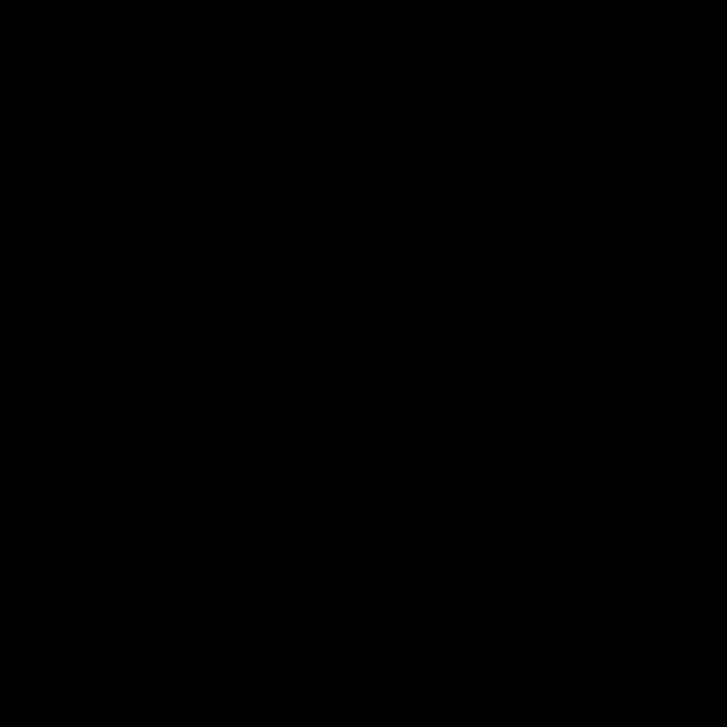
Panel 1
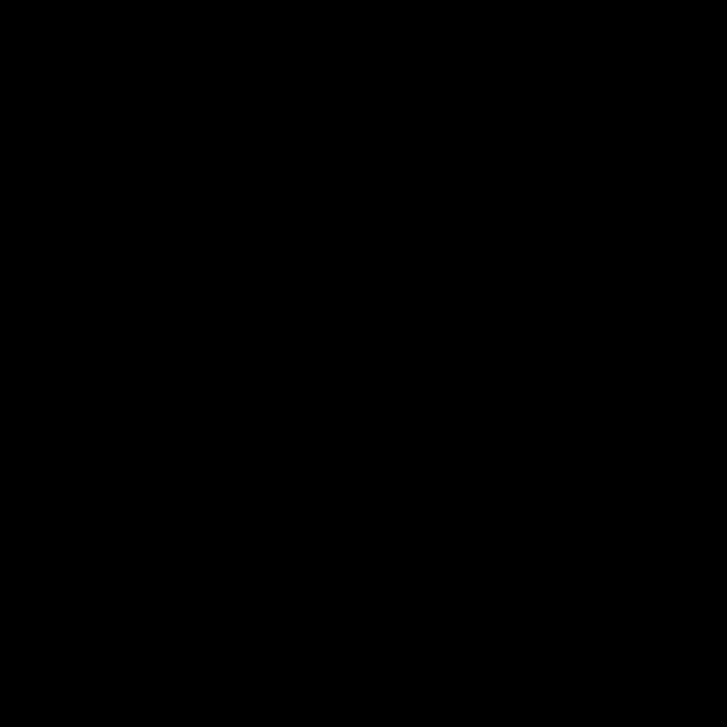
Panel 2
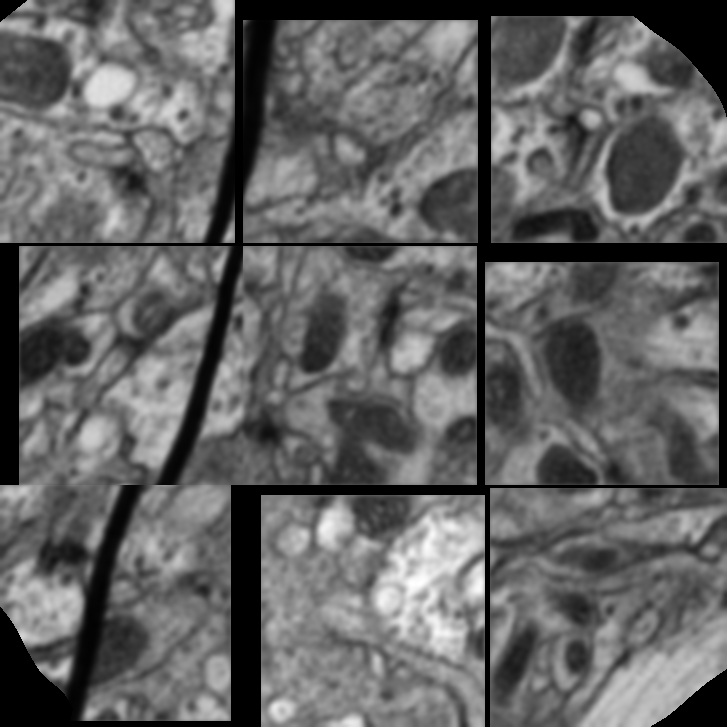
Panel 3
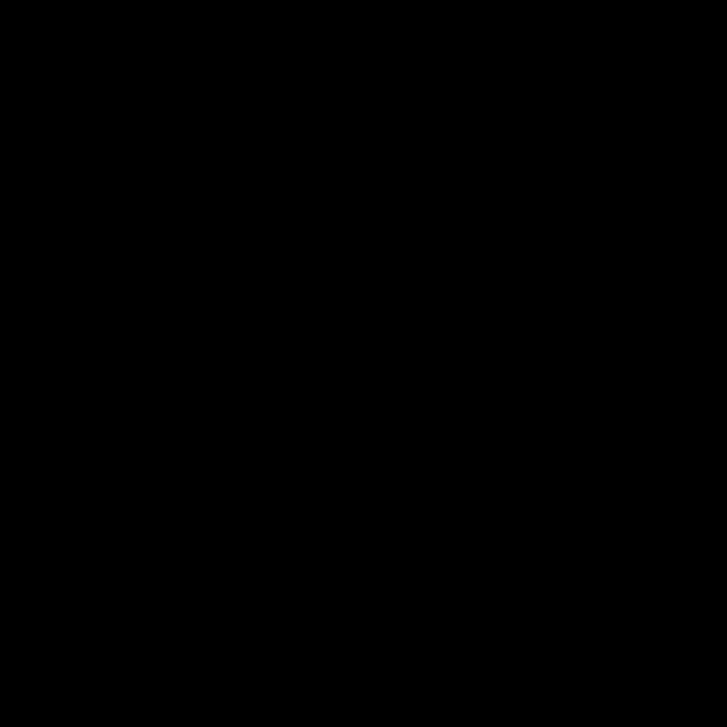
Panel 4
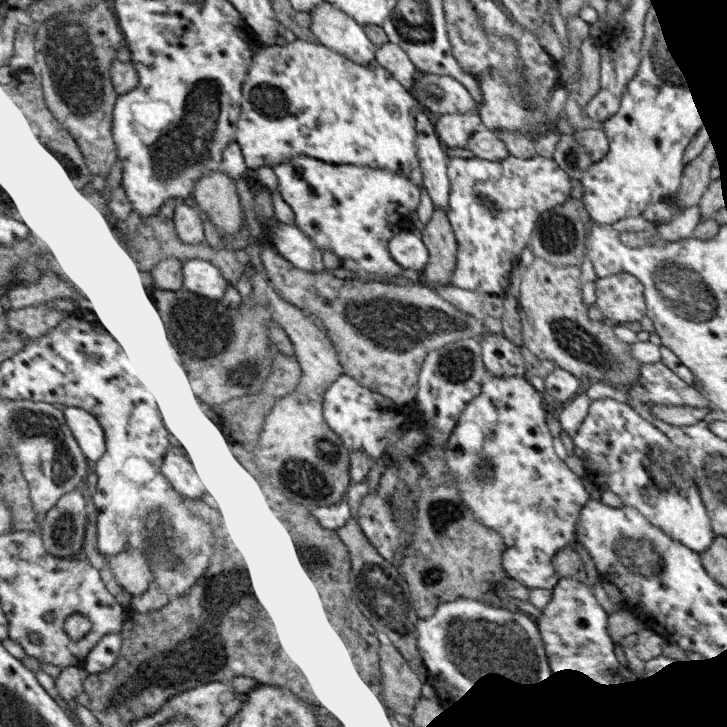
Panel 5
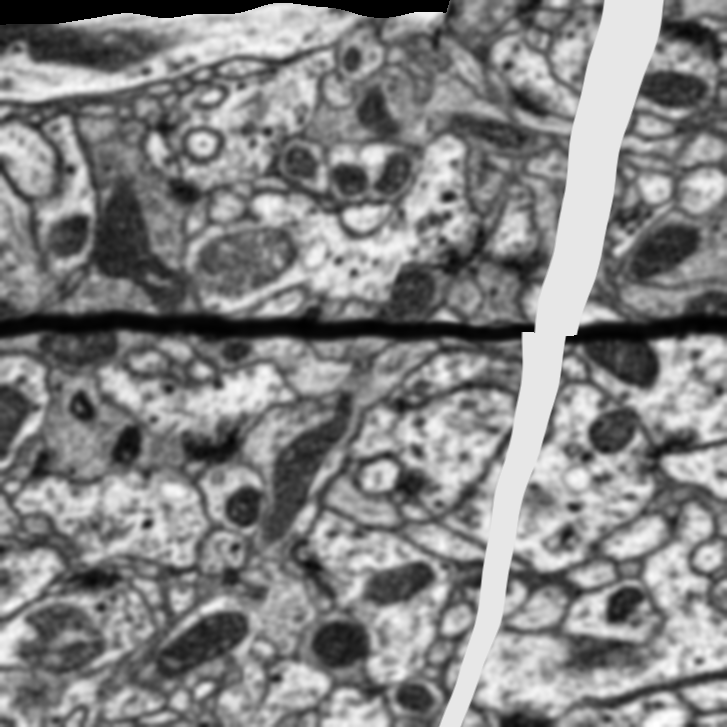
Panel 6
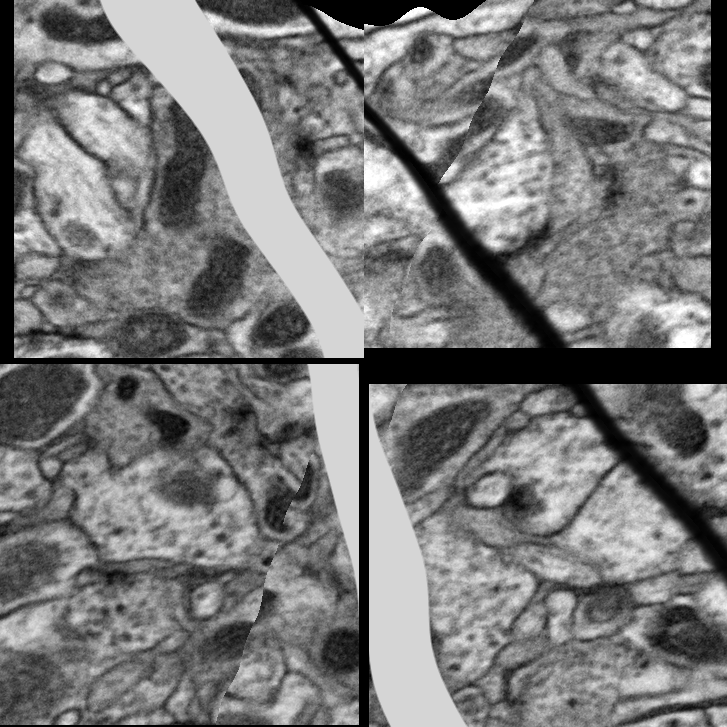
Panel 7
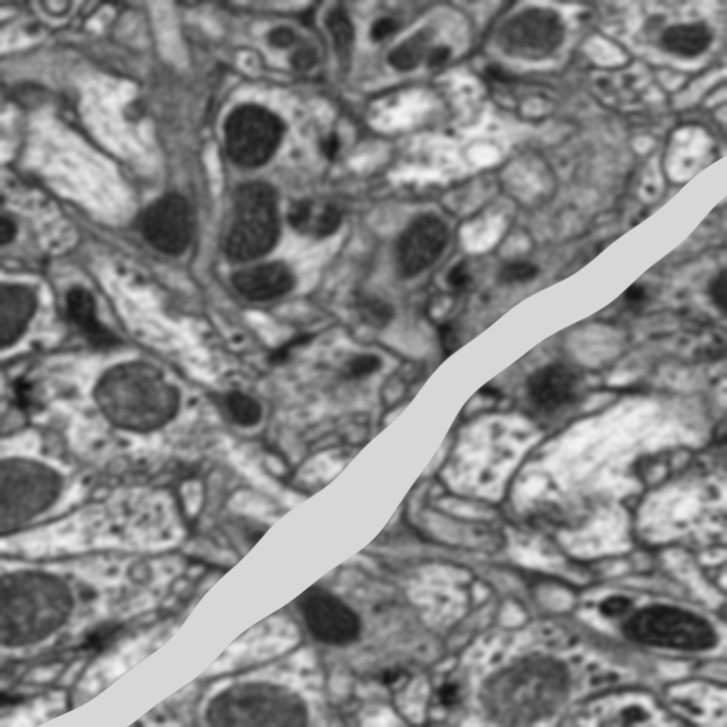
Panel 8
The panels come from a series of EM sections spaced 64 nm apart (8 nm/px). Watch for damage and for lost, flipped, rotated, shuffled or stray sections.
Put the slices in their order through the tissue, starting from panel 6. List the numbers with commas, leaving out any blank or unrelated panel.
6, 5, 7, 3, 8

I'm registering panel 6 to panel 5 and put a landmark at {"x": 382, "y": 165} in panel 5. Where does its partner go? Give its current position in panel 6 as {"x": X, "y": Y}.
{"x": 484, "y": 493}

